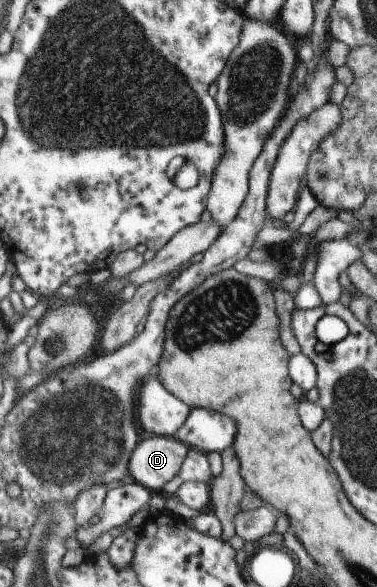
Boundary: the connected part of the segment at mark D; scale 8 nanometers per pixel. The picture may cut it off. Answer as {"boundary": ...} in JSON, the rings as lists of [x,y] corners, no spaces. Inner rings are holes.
{"boundary":[[[145,435],[131,455],[134,480],[155,493],[163,493],[167,482],[179,475],[191,447],[175,436]]]}

